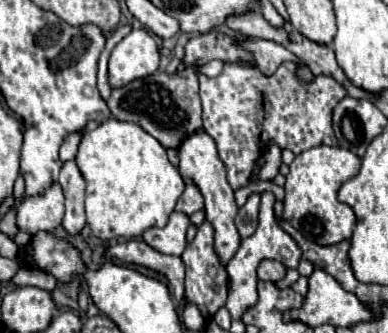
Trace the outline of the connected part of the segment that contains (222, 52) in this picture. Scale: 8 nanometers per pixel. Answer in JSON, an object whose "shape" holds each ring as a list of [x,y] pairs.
{"shape":[[[219,31],[197,35],[185,47],[185,63],[195,63],[195,61],[207,63],[211,59],[221,59],[225,67],[217,77],[205,77],[205,75],[199,77],[201,103],[203,103],[203,129],[215,139],[219,157],[227,167],[227,179],[233,189],[247,185],[253,165],[269,141],[275,141],[281,149],[291,149],[295,155],[317,145],[337,145],[331,127],[331,111],[347,95],[347,91],[339,83],[335,83],[329,77],[315,77],[311,85],[305,85],[295,77],[295,63],[283,63],[273,77],[263,77],[257,65],[253,63],[253,55],[237,47],[235,39],[225,37]]]}

